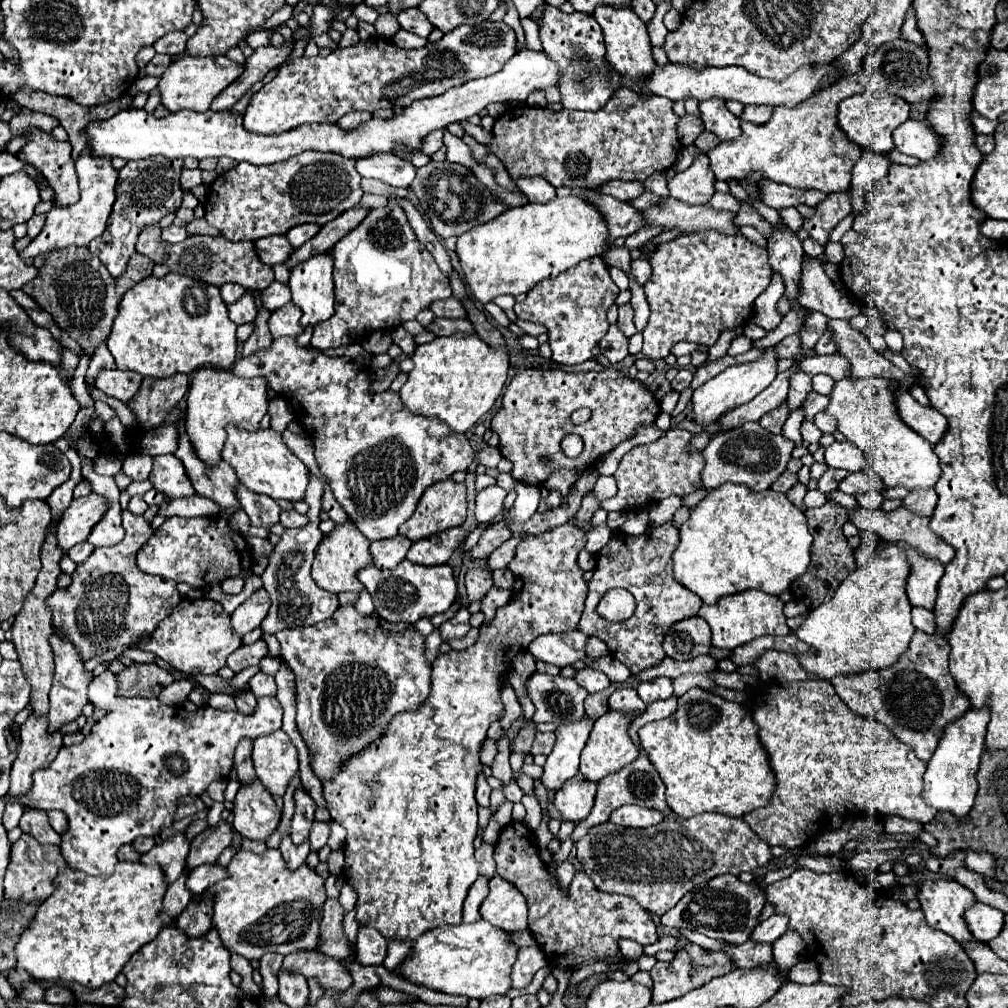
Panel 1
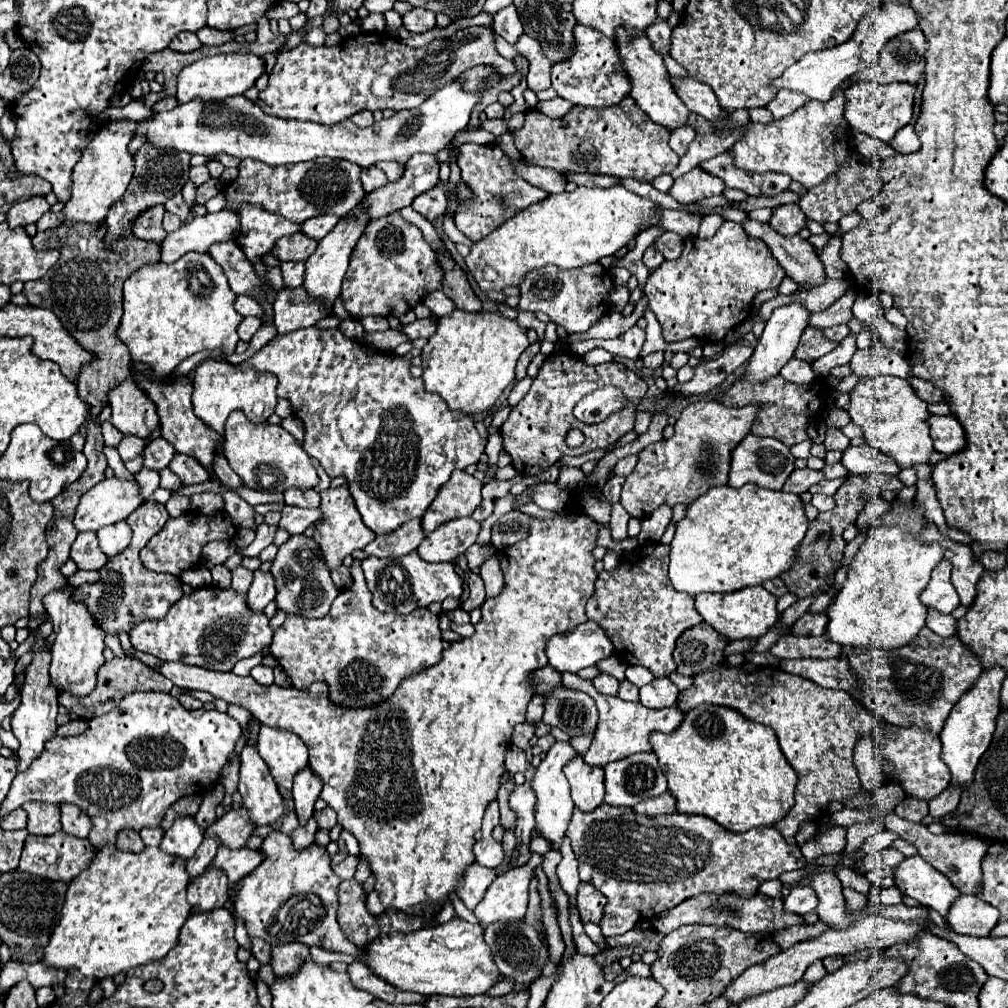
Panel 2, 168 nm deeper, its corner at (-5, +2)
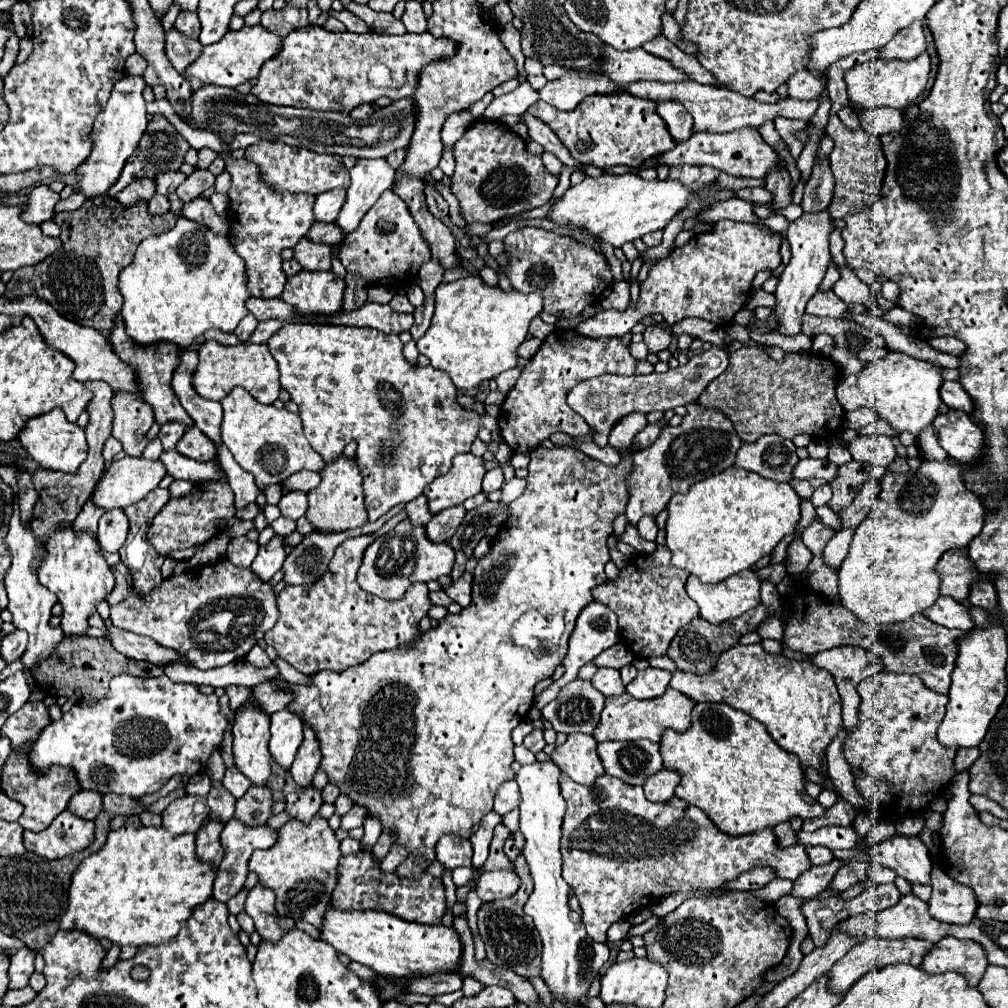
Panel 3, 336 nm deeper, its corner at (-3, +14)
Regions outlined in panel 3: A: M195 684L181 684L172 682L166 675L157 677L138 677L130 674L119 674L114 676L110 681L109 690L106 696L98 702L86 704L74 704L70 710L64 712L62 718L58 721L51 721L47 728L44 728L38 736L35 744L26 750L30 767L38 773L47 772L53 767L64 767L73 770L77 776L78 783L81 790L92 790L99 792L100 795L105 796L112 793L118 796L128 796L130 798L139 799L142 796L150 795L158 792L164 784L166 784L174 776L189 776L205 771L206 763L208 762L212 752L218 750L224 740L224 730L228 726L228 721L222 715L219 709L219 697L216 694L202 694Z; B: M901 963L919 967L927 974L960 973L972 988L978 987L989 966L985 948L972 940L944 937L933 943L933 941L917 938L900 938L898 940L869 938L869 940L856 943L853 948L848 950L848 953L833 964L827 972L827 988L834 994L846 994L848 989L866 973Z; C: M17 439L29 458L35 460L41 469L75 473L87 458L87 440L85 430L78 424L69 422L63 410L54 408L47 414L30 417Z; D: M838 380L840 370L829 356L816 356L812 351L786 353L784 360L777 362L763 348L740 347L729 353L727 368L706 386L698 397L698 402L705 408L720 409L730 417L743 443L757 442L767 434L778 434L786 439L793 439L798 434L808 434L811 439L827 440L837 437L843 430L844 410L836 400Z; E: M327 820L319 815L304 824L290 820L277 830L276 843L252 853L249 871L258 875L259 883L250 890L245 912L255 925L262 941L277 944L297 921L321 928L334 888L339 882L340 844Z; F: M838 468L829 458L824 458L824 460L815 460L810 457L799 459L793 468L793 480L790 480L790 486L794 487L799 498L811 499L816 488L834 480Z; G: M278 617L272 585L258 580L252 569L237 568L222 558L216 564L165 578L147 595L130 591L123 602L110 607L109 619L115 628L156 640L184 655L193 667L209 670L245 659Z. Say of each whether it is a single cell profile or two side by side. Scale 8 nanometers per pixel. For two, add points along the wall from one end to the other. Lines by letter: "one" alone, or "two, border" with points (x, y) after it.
A: one
B: two, border (933, 943), (932, 948), (922, 958), (919, 967)
C: one
D: one
E: two, border (259, 883), (263, 884), (274, 894), (274, 911), (280, 917), (290, 918), (295, 922)
F: two, border (793, 479), (823, 478), (828, 481)
G: one

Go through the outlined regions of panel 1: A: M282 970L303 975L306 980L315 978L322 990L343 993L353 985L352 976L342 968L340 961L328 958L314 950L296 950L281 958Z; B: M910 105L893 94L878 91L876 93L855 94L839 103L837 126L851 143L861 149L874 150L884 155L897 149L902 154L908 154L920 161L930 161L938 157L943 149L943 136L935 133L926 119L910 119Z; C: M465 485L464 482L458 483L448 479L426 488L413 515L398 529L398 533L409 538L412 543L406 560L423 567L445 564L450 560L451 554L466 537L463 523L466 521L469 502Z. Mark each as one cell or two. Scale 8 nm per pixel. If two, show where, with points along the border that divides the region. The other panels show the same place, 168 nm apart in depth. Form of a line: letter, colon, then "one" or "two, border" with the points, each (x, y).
A: one
B: two, border (909, 119), (907, 118), (893, 132), (895, 148)
C: two, border (462, 527), (456, 526), (439, 533), (432, 533), (412, 543)

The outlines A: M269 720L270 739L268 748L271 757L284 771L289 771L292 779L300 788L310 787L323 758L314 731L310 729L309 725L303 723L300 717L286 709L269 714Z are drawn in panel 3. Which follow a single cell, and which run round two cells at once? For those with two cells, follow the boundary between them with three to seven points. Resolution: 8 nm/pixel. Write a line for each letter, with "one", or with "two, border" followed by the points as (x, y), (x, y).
A: two, border (305, 724), (302, 729), (303, 739), (297, 748), (294, 759), (288, 768), (289, 770)

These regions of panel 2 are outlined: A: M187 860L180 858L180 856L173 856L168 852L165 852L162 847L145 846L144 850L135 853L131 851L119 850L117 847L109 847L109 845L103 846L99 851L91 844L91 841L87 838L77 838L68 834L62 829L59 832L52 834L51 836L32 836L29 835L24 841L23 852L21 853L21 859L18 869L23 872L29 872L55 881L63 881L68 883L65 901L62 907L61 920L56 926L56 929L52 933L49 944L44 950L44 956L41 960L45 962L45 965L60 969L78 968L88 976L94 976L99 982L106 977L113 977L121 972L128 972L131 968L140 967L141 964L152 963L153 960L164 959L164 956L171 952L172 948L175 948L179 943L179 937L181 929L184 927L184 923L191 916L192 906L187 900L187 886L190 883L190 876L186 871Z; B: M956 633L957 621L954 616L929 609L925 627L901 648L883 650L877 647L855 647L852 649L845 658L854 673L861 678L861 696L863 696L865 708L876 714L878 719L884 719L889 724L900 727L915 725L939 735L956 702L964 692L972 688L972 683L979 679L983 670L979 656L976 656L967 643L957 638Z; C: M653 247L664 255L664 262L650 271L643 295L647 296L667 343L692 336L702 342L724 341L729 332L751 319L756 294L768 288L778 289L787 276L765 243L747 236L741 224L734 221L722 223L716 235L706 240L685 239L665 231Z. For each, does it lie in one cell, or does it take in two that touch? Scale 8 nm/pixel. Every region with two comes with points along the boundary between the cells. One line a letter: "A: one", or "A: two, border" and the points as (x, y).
A: two, border (97, 851), (91, 862), (68, 883)
B: two, border (925, 627), (929, 627), (943, 637), (955, 637)
C: two, border (685, 239), (682, 251), (678, 257), (664, 259)

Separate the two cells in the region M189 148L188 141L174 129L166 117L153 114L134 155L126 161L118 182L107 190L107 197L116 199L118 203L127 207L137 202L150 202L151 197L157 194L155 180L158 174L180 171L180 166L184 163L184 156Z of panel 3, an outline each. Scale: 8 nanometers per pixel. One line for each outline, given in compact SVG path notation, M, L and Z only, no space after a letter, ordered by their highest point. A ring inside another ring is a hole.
M153 114L152 119L148 122L147 128L142 134L142 139L134 151L134 155L130 156L126 161L126 165L112 187L107 190L107 197L116 199L118 193L123 192L126 186L135 180L155 181L158 174L172 171L180 171L180 166L184 163L186 152L190 148L188 141L174 129L174 126L168 122L167 118L160 114Z
M149 179L135 180L129 186L126 186L123 192L117 194L116 200L118 200L118 203L130 207L137 202L150 202L151 197L155 194L157 194L155 181Z

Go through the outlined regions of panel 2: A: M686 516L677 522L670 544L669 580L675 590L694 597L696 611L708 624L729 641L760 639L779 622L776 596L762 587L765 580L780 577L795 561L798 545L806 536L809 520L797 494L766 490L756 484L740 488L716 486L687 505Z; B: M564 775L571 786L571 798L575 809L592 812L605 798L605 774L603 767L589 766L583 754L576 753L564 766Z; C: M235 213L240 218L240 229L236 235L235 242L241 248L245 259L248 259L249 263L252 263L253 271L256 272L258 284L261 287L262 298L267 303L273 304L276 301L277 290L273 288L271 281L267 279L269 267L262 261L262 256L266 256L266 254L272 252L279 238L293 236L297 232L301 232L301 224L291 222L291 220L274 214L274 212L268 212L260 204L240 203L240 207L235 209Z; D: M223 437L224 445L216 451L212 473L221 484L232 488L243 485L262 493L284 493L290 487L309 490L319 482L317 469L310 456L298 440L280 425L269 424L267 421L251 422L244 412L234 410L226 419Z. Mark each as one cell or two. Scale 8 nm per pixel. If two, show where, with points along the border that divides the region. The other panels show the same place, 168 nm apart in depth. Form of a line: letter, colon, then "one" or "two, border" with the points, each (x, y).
A: two, border (761, 585), (742, 587), (739, 590), (726, 593), (702, 592), (693, 596)
B: one
C: one
D: two, border (221, 449), (220, 451), (241, 484)

